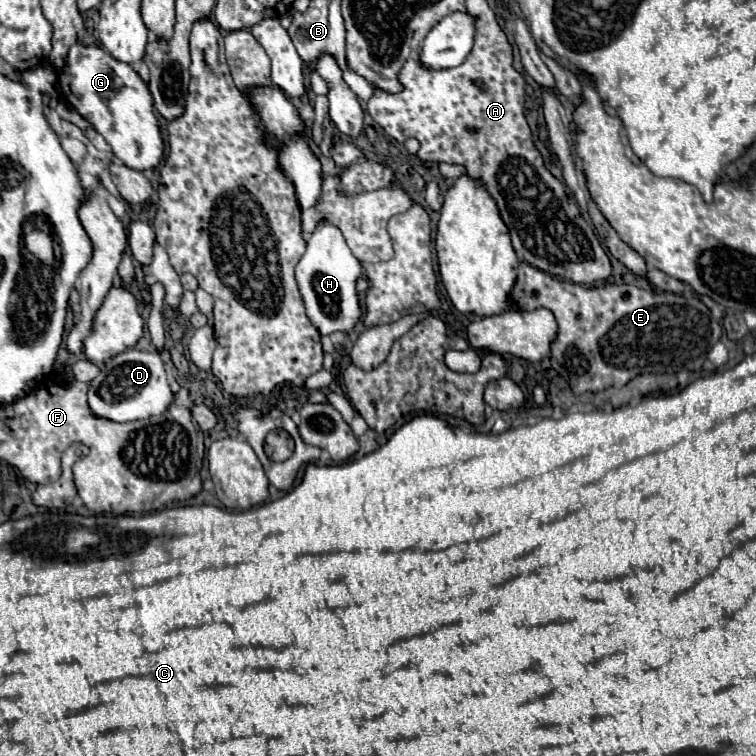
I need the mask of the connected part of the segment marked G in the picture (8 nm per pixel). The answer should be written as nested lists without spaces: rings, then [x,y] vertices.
[[[74,44],[68,50],[66,66],[58,72],[58,88],[64,100],[96,128],[112,148],[112,154],[128,168],[146,170],[160,164],[164,142],[154,114],[152,94],[130,64],[118,62],[100,46]]]

